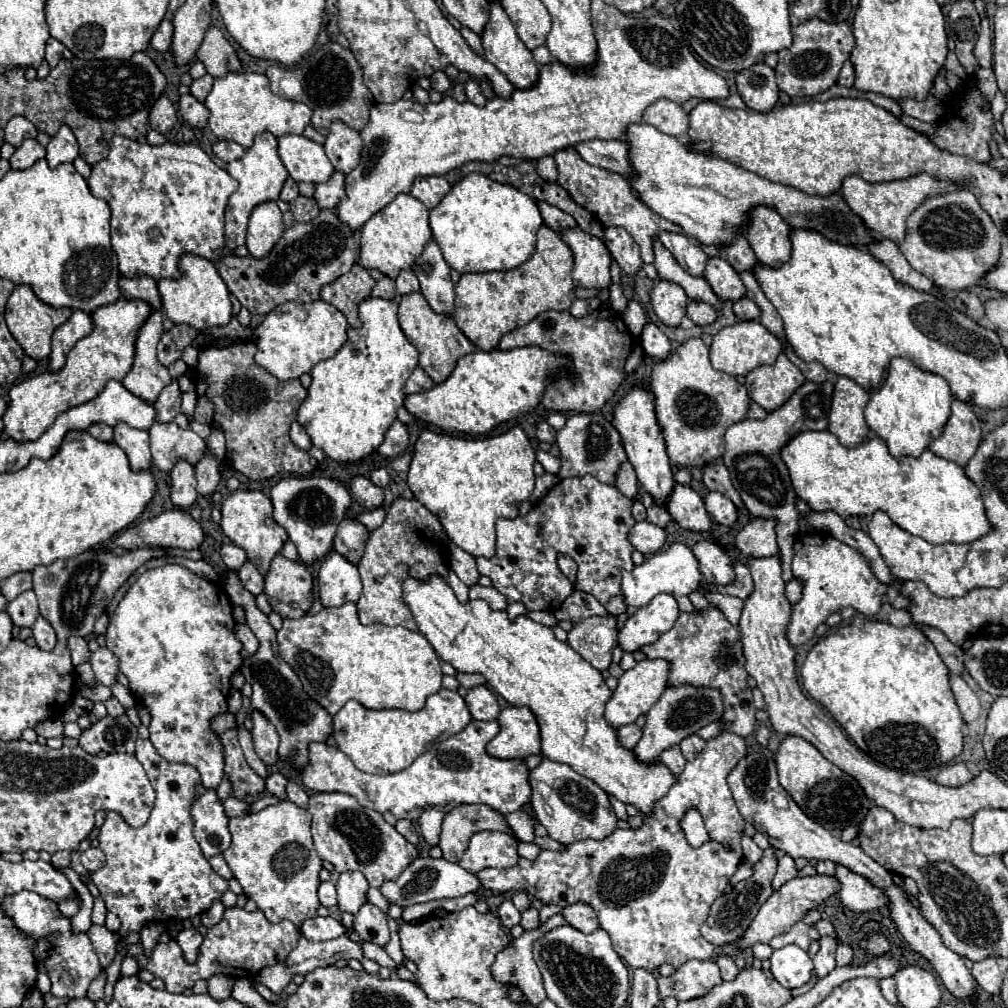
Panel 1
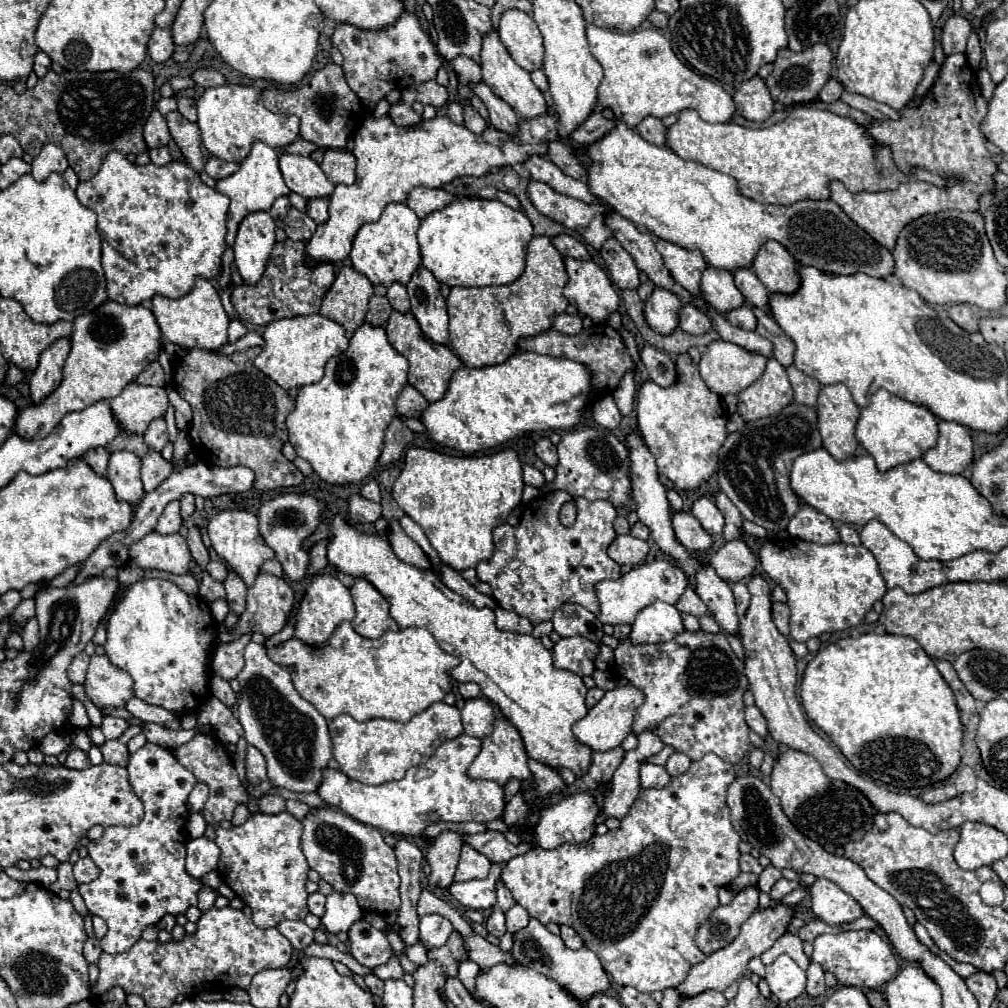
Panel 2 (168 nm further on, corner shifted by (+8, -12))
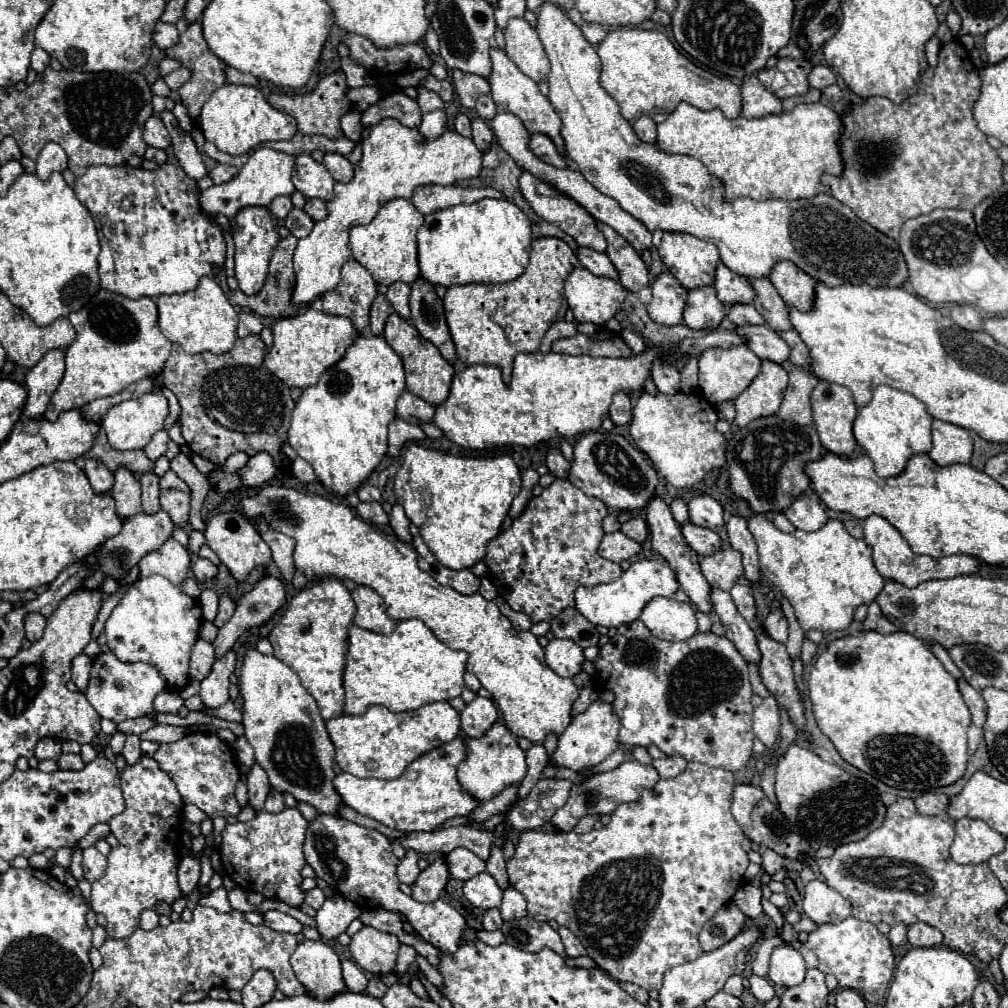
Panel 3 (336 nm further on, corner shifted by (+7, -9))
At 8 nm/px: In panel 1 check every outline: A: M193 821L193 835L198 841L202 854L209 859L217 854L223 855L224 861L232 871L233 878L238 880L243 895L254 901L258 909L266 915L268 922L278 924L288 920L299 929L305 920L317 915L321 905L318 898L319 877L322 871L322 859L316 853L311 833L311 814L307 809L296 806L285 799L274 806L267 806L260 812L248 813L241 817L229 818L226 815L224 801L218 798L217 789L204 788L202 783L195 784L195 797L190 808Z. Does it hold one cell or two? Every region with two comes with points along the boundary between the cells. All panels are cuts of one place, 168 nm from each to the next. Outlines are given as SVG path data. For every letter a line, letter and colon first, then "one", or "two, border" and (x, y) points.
A: two, border (229, 818), (227, 828), (230, 834), (230, 843), (223, 854)

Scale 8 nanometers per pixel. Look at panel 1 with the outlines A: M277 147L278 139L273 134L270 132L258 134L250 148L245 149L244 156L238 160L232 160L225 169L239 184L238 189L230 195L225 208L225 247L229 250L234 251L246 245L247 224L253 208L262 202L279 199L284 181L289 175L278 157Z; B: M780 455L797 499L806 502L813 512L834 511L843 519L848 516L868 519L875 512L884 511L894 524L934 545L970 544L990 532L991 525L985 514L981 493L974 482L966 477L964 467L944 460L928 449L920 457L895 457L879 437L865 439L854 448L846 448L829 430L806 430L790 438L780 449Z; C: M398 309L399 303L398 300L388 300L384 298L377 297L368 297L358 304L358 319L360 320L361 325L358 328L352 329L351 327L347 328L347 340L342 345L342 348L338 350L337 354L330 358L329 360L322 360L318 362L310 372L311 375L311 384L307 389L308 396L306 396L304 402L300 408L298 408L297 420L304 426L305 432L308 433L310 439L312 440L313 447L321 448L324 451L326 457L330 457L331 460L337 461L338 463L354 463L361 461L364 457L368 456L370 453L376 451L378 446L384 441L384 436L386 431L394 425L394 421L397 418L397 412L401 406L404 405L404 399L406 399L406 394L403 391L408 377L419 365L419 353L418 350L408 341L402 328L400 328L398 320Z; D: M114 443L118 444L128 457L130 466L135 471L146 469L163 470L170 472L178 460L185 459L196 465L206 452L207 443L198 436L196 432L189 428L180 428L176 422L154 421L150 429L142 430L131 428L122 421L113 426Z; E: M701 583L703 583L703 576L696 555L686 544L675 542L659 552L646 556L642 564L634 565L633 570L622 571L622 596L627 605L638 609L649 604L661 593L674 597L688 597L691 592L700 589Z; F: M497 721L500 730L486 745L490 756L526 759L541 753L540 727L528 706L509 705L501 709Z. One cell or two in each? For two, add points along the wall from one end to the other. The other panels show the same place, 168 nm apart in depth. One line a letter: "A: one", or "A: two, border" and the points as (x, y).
A: one
B: one
C: one
D: two, border (147, 431), (151, 458), (150, 465), (152, 467)
E: one
F: one

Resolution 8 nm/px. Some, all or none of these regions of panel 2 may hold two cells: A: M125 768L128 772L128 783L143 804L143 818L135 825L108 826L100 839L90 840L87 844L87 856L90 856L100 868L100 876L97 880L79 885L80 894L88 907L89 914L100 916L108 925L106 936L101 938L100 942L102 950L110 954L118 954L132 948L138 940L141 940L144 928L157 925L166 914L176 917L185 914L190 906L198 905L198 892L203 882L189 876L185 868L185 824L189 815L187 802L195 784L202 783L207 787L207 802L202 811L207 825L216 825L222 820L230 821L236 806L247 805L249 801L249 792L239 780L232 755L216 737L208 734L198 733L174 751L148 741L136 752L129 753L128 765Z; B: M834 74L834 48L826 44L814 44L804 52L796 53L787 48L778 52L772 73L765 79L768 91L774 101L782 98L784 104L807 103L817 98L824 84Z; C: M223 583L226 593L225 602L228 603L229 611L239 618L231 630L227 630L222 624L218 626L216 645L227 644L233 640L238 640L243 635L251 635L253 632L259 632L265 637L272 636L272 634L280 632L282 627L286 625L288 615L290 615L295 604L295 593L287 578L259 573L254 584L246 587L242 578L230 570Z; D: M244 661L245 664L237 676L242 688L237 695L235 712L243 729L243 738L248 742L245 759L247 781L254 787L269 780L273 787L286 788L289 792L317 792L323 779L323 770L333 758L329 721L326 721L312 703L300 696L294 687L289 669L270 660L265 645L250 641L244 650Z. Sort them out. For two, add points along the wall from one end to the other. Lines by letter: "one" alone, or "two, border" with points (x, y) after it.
A: two, border (173, 751), (174, 757), (194, 776), (197, 782)
B: one
C: two, border (248, 587), (245, 608), (239, 614), (239, 617)
D: two, border (248, 745), (253, 745), (263, 755), (266, 764), (266, 776), (269, 779)

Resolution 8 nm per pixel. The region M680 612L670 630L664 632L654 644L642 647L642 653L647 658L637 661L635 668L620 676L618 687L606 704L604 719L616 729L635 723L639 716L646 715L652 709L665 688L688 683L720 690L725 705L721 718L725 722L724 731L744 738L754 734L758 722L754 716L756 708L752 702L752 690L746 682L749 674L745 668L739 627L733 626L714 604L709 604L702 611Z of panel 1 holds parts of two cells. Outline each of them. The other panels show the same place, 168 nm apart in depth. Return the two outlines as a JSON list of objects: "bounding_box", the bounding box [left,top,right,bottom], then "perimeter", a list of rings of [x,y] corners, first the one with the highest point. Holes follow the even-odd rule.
[{"bounding_box":[642,604,758,738],"perimeter":[[[709,604],[702,611],[680,612],[672,628],[654,644],[642,647],[642,653],[650,660],[662,658],[670,662],[668,686],[688,683],[720,690],[725,705],[721,718],[725,722],[724,731],[734,732],[744,738],[754,734],[758,722],[754,716],[756,708],[752,702],[752,690],[746,682],[749,674],[745,668],[739,627],[733,626],[714,604]]]},{"bounding_box":[604,658,670,728],"perimeter":[[[662,658],[637,661],[635,668],[627,670],[618,679],[618,687],[612,693],[604,711],[604,719],[615,728],[625,724],[635,723],[641,715],[646,715],[652,706],[658,702],[663,690],[668,687],[668,675],[670,674],[670,662]]]}]

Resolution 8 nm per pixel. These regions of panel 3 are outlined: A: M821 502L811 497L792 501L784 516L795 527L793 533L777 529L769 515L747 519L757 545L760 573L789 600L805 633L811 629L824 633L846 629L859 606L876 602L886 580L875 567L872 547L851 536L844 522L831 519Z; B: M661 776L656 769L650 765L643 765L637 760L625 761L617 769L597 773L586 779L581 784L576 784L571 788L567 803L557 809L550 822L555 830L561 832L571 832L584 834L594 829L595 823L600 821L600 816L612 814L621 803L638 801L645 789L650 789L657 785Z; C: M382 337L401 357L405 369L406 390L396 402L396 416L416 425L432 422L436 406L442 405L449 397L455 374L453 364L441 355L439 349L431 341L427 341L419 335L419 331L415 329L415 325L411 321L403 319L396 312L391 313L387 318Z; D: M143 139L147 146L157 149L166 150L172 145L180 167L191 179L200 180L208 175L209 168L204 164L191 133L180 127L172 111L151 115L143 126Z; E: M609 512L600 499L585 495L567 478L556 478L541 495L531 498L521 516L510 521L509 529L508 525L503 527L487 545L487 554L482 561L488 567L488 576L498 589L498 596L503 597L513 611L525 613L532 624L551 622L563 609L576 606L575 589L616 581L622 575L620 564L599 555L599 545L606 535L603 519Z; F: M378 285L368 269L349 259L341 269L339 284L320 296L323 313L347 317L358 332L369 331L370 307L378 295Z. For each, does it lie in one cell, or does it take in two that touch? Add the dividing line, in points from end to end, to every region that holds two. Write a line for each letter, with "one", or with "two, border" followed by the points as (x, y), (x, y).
A: two, border (830, 518), (818, 529), (811, 531), (795, 530)
B: two, border (600, 815), (595, 813), (583, 816), (574, 825), (574, 829)
C: two, border (406, 390), (410, 390), (435, 407)
D: two, border (159, 116), (166, 130), (172, 144)
E: one
F: one

